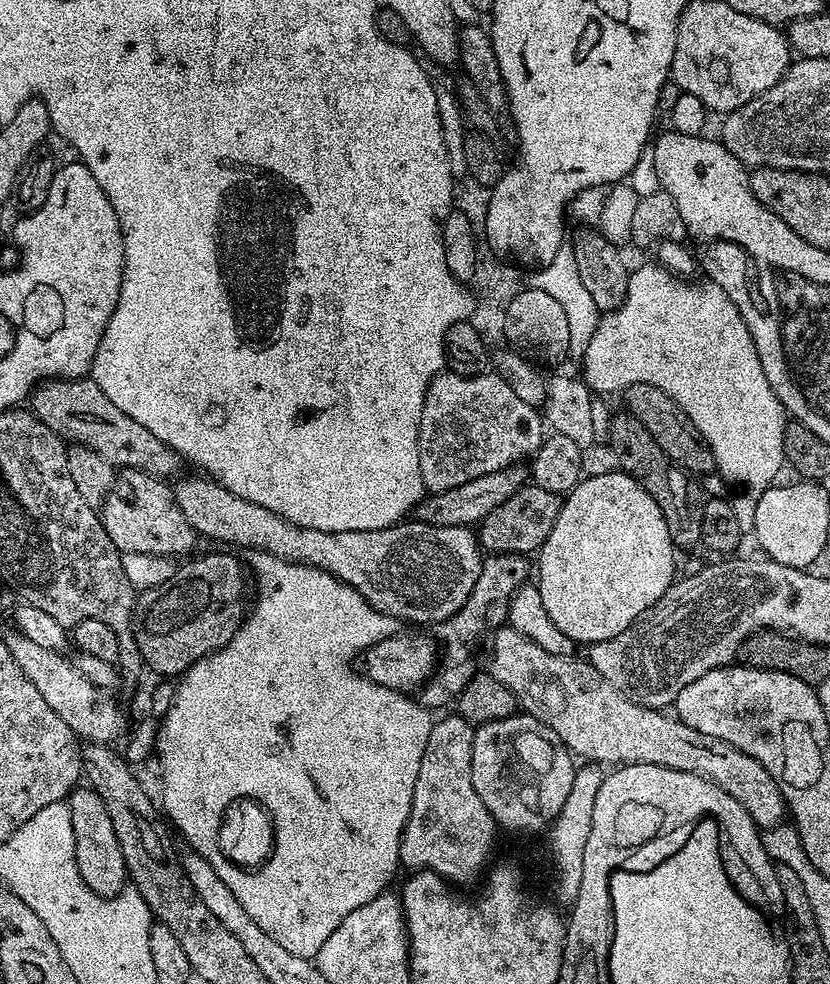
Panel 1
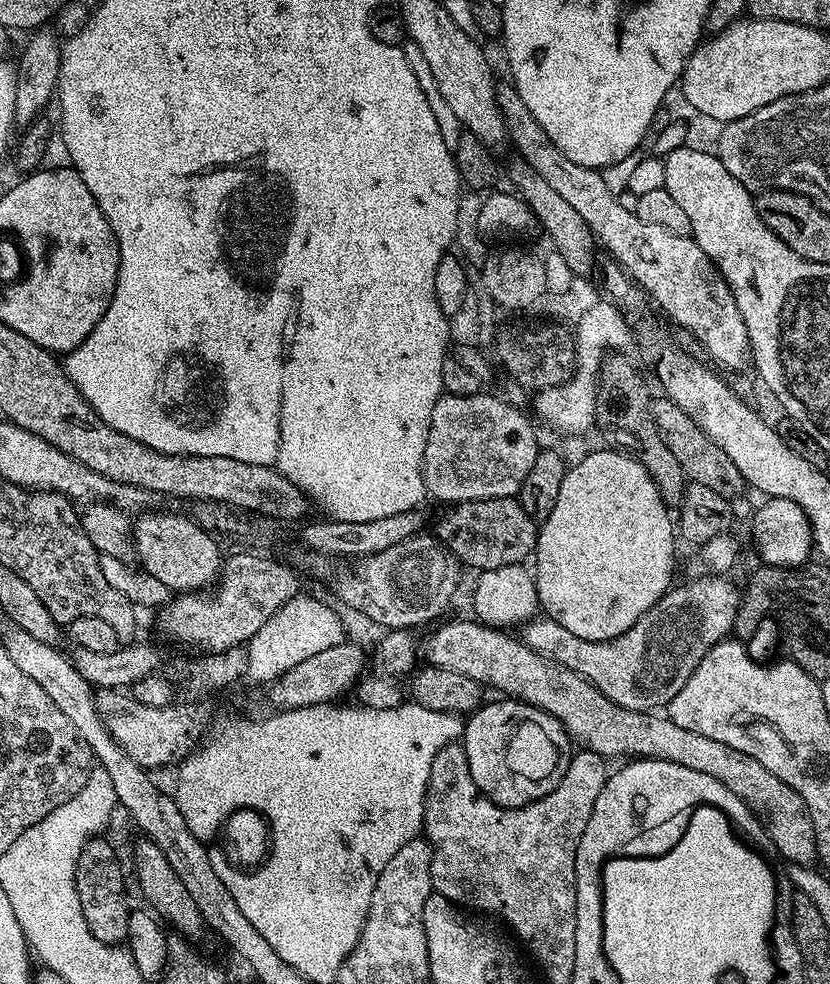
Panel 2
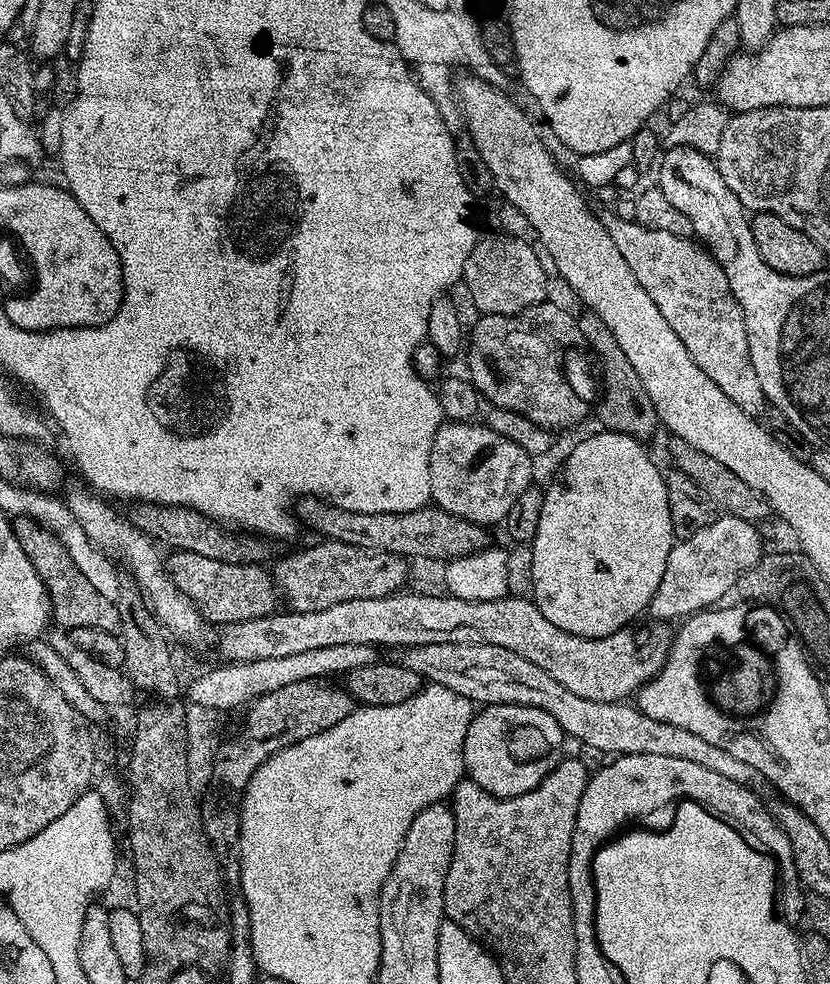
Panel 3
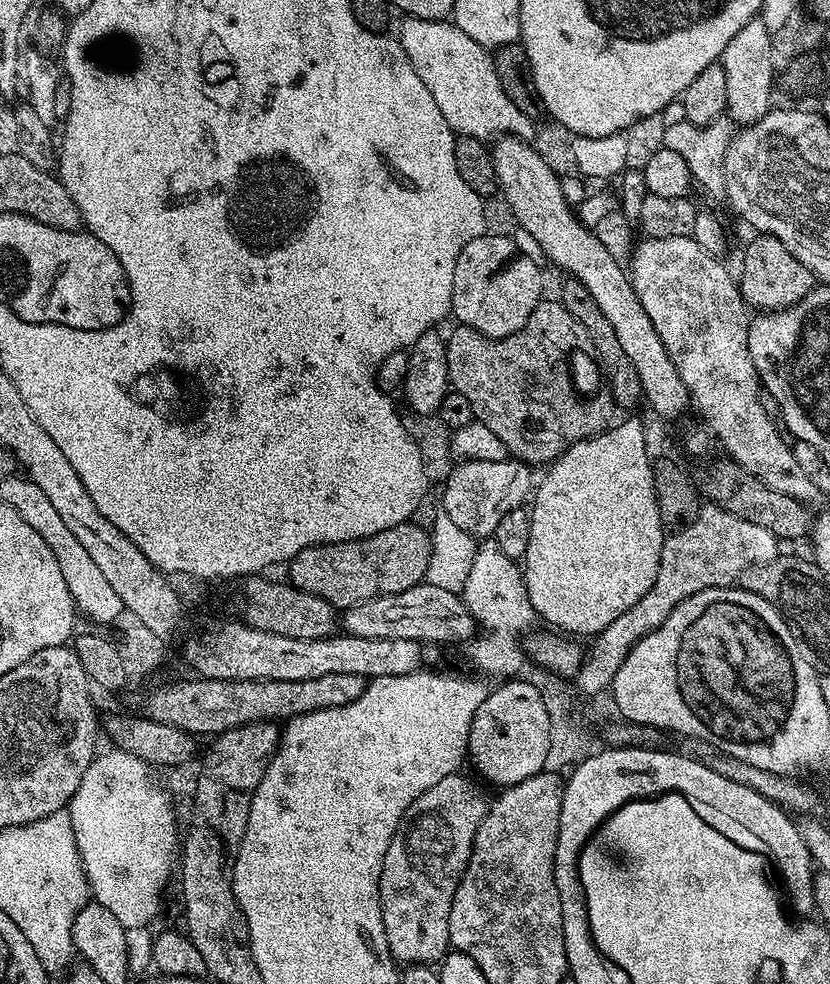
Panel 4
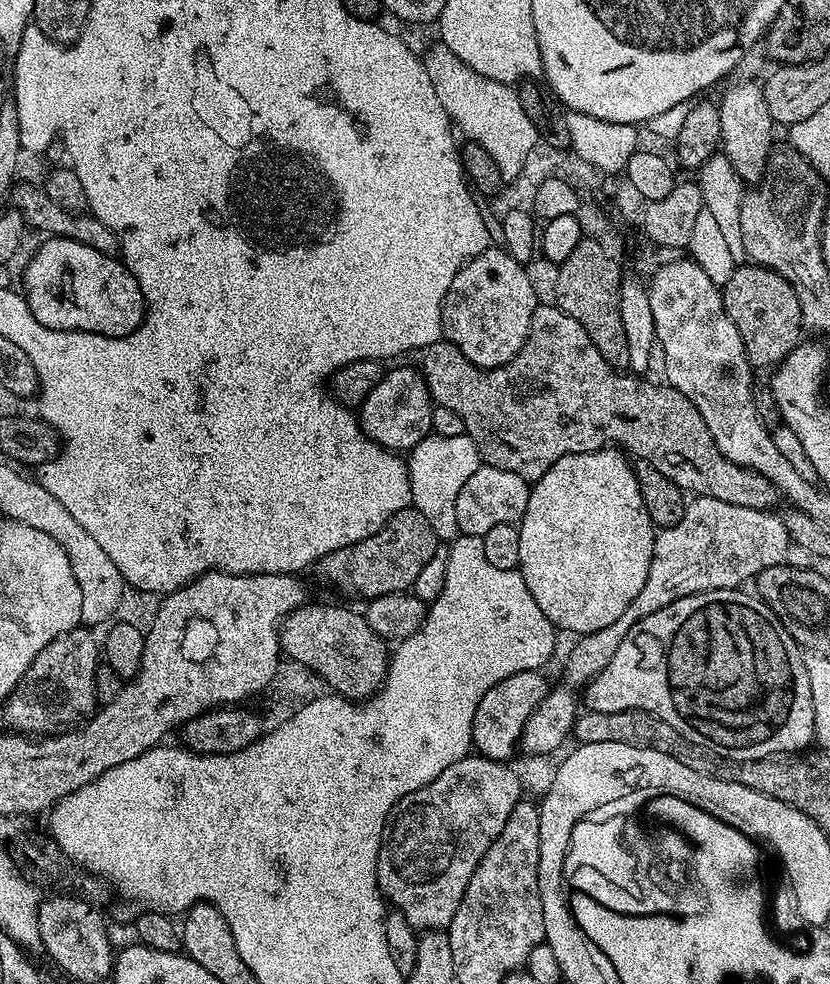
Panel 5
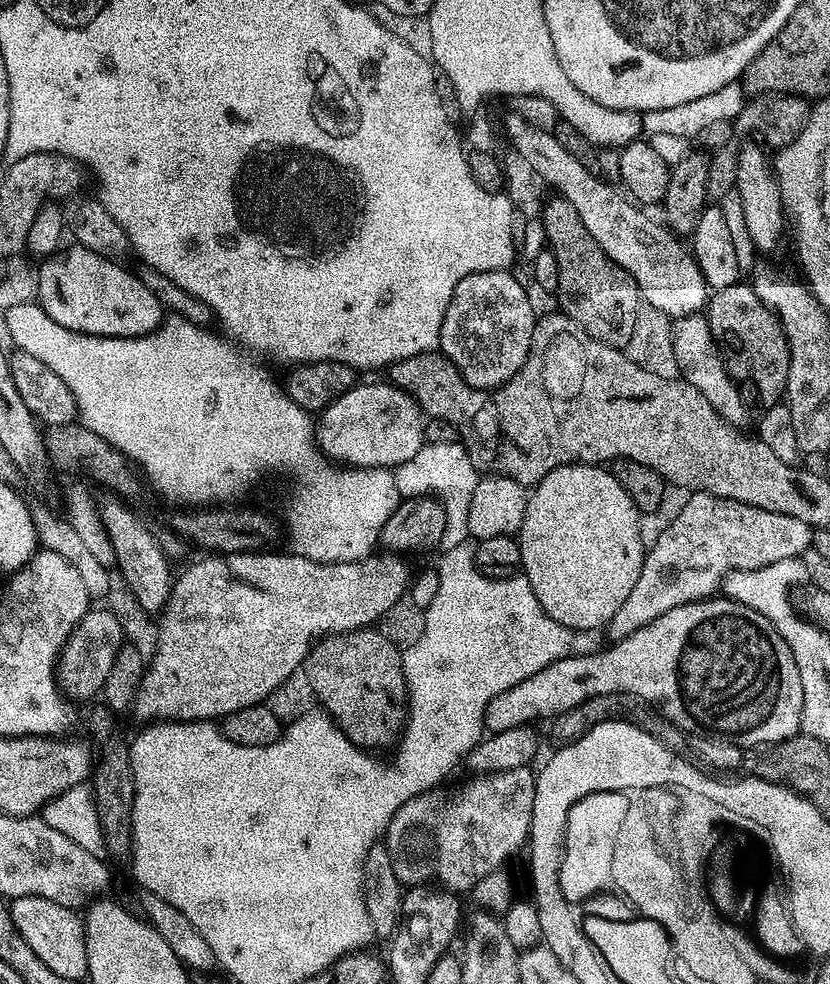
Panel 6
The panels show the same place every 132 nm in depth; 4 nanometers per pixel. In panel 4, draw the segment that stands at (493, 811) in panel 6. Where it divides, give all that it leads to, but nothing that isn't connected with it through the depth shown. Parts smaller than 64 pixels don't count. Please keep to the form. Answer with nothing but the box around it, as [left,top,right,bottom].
[380,774,489,966]

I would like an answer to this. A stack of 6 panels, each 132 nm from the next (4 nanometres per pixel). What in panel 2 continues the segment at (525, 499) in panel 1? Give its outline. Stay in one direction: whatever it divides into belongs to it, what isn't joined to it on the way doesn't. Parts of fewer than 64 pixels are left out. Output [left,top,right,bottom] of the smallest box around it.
[438,499,538,573]

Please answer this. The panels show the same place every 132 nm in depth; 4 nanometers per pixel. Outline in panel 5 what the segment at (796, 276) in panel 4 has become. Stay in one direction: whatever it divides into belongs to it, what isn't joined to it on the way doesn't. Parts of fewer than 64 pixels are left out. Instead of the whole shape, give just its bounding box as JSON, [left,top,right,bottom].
[722,262,804,370]

